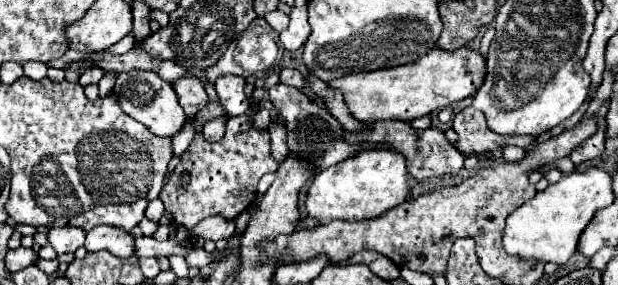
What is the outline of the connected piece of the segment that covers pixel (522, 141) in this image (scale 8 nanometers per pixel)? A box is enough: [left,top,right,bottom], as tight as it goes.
[453,106,535,154]

